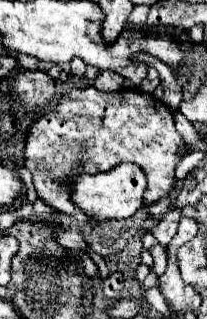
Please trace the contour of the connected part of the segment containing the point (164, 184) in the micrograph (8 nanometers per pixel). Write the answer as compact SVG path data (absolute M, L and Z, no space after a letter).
M84 87L84 89L70 89L66 95L62 95L62 99L60 99L54 107L48 107L46 113L38 117L38 121L36 121L34 127L30 129L30 137L28 137L28 141L26 141L26 151L24 151L26 163L24 163L24 165L26 165L26 169L32 173L34 187L36 187L36 191L38 191L38 197L40 197L40 199L44 199L44 201L46 201L50 207L54 207L54 209L76 217L78 221L86 221L86 215L82 213L82 209L78 209L78 205L74 205L74 201L70 201L70 193L66 193L66 185L62 185L62 177L78 177L78 175L82 175L82 173L90 173L90 175L92 175L92 173L102 173L102 171L108 171L108 169L112 169L114 165L118 165L118 163L122 163L122 161L126 159L126 161L132 161L132 163L140 165L140 167L144 169L144 173L148 175L148 189L146 189L144 201L146 201L146 203L154 203L154 201L158 201L160 197L164 197L164 195L170 191L170 187L172 187L174 167L177 166L179 160L177 153L183 144L184 142L181 136L178 135L178 131L176 131L176 127L174 127L172 111L170 111L160 99L156 99L154 95L142 93L142 91L138 91L138 89L120 89L120 91L108 91L108 93L106 93L106 91L98 91L96 87Z

